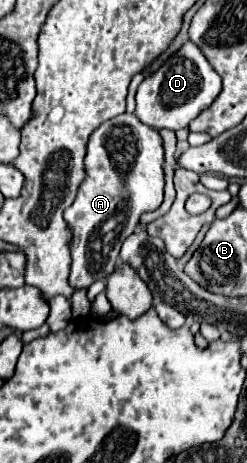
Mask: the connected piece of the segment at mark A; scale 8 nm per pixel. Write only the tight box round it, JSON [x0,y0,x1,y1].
[64,112,164,290]

